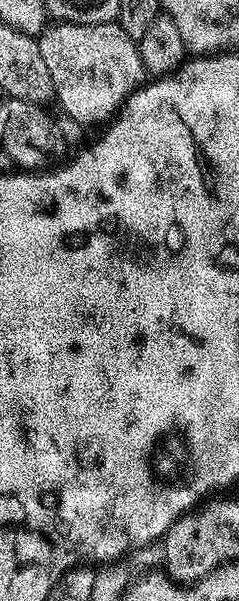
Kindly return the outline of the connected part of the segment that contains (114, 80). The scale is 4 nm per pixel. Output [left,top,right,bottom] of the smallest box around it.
[38,21,147,126]

